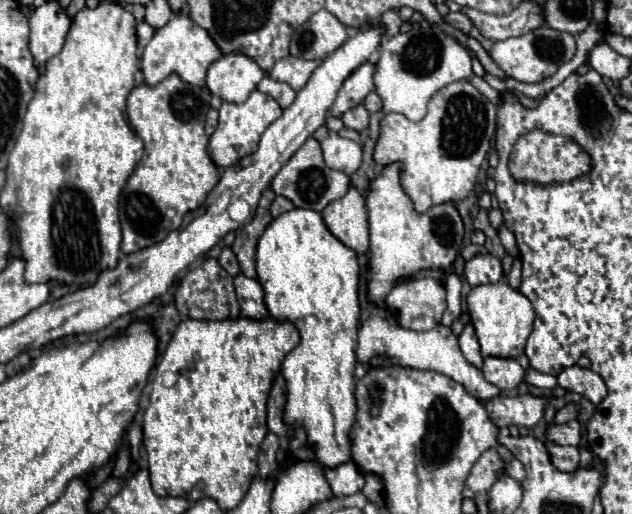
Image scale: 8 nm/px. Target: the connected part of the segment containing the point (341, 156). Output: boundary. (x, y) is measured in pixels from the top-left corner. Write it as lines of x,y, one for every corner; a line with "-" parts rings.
330,134
322,142
322,152
328,168
340,170
348,176
352,176
362,164
362,148
348,138
340,138
338,134

